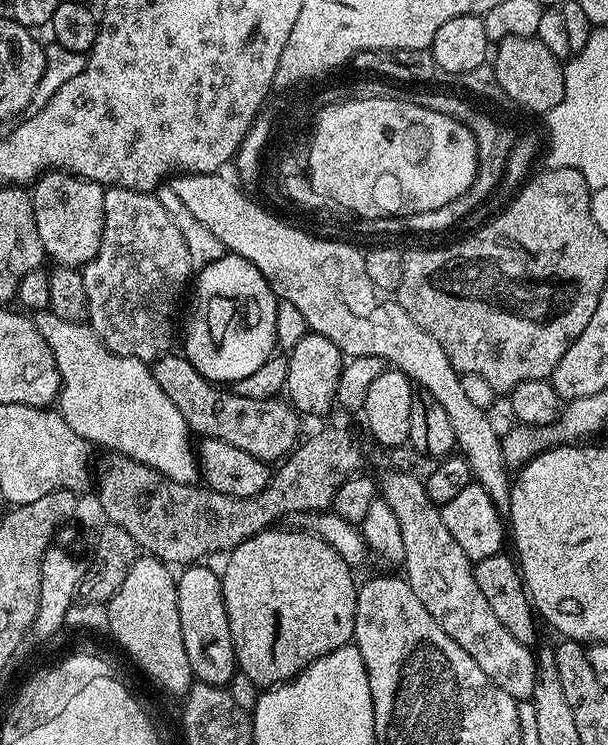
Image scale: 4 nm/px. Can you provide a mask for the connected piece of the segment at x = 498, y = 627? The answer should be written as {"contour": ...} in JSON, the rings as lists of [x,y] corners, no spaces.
{"contour":[[[385,467],[385,472],[378,476],[379,495],[394,510],[394,514],[402,526],[402,542],[404,543],[403,575],[408,584],[422,598],[422,606],[430,610],[434,622],[446,630],[478,662],[482,674],[494,682],[510,698],[518,702],[531,701],[536,689],[536,656],[529,645],[518,642],[502,622],[498,622],[498,614],[494,614],[494,606],[486,602],[482,590],[478,590],[478,582],[474,582],[473,561],[462,554],[462,546],[454,542],[450,530],[446,530],[446,522],[442,522],[440,508],[430,498],[424,488],[424,481],[410,474],[402,474],[397,468]]]}

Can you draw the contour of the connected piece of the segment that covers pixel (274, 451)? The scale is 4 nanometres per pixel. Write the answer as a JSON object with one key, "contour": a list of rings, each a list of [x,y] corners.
{"contour":[[[165,354],[151,361],[150,367],[154,382],[162,389],[162,394],[178,406],[182,418],[193,433],[200,438],[218,438],[222,442],[230,442],[230,446],[238,446],[238,450],[246,450],[246,454],[254,454],[254,458],[265,462],[283,461],[292,455],[301,443],[300,420],[297,412],[287,399],[255,400],[242,398],[235,390],[217,386],[202,374],[198,374],[195,366],[183,354]]]}

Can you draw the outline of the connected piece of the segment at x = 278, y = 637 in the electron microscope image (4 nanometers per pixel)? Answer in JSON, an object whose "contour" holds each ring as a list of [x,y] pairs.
{"contour":[[[295,530],[296,532],[276,531],[260,532],[257,536],[243,540],[237,548],[227,553],[225,560],[228,561],[225,562],[224,568],[222,567],[222,575],[220,577],[224,605],[230,622],[230,638],[234,642],[236,667],[246,674],[246,678],[250,678],[250,682],[254,682],[262,690],[275,688],[277,684],[287,684],[288,681],[306,671],[318,658],[328,656],[334,650],[345,647],[354,637],[354,622],[356,621],[358,580],[352,577],[355,576],[354,569],[344,561],[342,554],[338,554],[338,550],[334,550],[334,546],[322,542],[322,538],[318,538],[312,532],[303,530]]]}

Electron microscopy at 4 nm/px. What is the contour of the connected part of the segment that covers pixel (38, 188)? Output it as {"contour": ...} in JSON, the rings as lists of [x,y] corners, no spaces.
{"contour":[[[53,170],[45,172],[39,180],[31,185],[32,205],[34,206],[34,222],[38,226],[38,238],[42,238],[44,255],[49,261],[62,268],[83,269],[98,254],[98,246],[102,246],[102,226],[104,225],[104,193],[105,185],[96,184],[93,180],[84,180],[71,172]]]}

